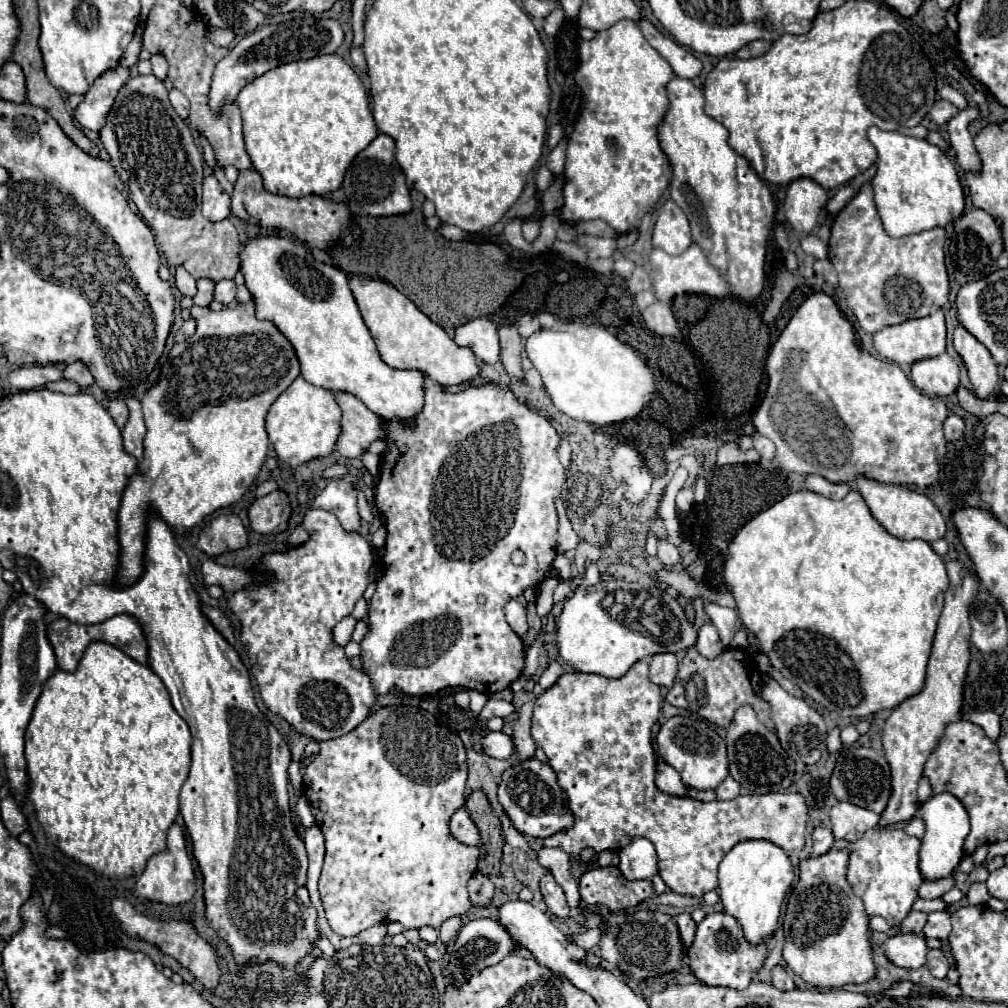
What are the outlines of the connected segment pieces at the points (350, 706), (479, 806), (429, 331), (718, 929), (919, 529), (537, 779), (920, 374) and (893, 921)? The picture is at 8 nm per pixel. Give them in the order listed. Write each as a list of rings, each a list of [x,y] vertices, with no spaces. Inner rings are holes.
[[[307,510],[307,516],[303,518],[303,528],[309,532],[309,540],[307,540],[305,544],[293,548],[293,550],[287,550],[287,552],[271,552],[271,554],[265,554],[265,556],[261,558],[261,562],[257,564],[257,568],[253,570],[257,576],[263,576],[265,582],[253,582],[253,584],[249,584],[247,588],[241,588],[241,590],[233,592],[233,594],[227,598],[227,608],[225,608],[225,610],[239,622],[241,642],[243,642],[243,646],[245,646],[245,650],[247,650],[247,658],[249,658],[249,672],[251,672],[251,676],[257,680],[259,694],[261,694],[265,706],[267,706],[271,712],[275,712],[275,714],[279,714],[281,718],[285,718],[297,732],[301,732],[301,734],[305,734],[305,736],[309,736],[309,738],[313,738],[313,740],[317,740],[317,742],[323,742],[323,740],[339,738],[339,736],[351,732],[351,730],[355,730],[355,728],[361,724],[361,720],[365,720],[365,718],[369,716],[369,712],[371,712],[371,708],[375,706],[375,700],[377,700],[375,690],[373,690],[373,686],[371,686],[371,678],[367,676],[367,672],[357,670],[357,668],[349,662],[349,658],[345,656],[345,648],[339,646],[339,644],[333,640],[333,628],[335,628],[335,624],[337,624],[341,618],[345,618],[345,616],[349,616],[349,614],[353,612],[355,602],[363,596],[365,588],[369,586],[369,568],[371,568],[371,564],[373,564],[373,552],[371,552],[369,544],[363,540],[361,534],[343,532],[339,520],[337,520],[331,512],[327,512],[327,510]]]
[[[473,792],[467,802],[467,812],[471,816],[471,820],[475,822],[475,826],[479,828],[479,862],[477,862],[477,870],[485,876],[495,876],[499,874],[499,862],[501,862],[501,850],[503,850],[503,832],[501,832],[501,824],[499,818],[493,814],[487,796],[483,796],[483,792]]]
[[[353,276],[349,286],[357,300],[359,312],[371,330],[381,360],[387,366],[395,370],[419,370],[425,374],[425,378],[431,378],[441,386],[457,386],[463,382],[473,382],[481,376],[481,368],[473,350],[457,346],[441,326],[431,322],[407,296],[403,296],[391,284],[369,276]]]
[[[717,912],[705,916],[705,920],[697,926],[695,940],[687,954],[689,954],[689,968],[699,982],[707,986],[725,986],[725,988],[743,990],[749,986],[757,970],[763,966],[767,948],[765,944],[761,946],[747,944],[743,940],[743,932],[739,924],[735,924],[735,918],[727,916],[725,912]]]
[[[855,476],[853,486],[865,498],[865,502],[867,502],[873,518],[889,534],[893,534],[895,538],[901,538],[901,540],[915,540],[915,538],[919,538],[919,540],[925,540],[925,542],[933,542],[933,540],[943,538],[943,534],[947,530],[945,518],[939,512],[939,508],[933,504],[933,500],[927,498],[925,494],[909,490],[905,486],[881,484],[881,482],[865,478],[865,476]]]
[[[537,758],[517,762],[501,774],[499,802],[505,810],[505,814],[509,816],[509,820],[513,822],[513,826],[519,832],[529,834],[533,838],[553,836],[555,832],[569,828],[573,824],[573,816],[571,816],[571,812],[567,812],[567,802],[565,802],[563,790],[555,782],[555,772],[547,764],[539,762]]]
[[[945,352],[933,358],[923,358],[911,366],[911,378],[917,388],[929,396],[945,398],[959,386],[959,366]]]
[[[875,826],[867,830],[859,840],[835,840],[833,848],[849,852],[847,882],[853,892],[863,900],[869,916],[881,916],[891,926],[899,926],[911,912],[911,906],[919,898],[917,890],[923,884],[919,870],[921,840],[907,836],[899,826]]]

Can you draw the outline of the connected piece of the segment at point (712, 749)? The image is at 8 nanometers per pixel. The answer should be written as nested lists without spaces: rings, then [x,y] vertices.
[[[673,716],[663,722],[657,734],[657,746],[661,758],[673,766],[685,786],[695,790],[715,790],[729,776],[729,760],[725,740],[709,726],[709,722],[691,716]]]

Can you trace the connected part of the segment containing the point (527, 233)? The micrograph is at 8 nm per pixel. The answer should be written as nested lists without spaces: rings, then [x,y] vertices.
[[[531,218],[531,220],[525,220],[523,222],[523,236],[527,242],[535,242],[537,236],[539,236],[539,220]]]

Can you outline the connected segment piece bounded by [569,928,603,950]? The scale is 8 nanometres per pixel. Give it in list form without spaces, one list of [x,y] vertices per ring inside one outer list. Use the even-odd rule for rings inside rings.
[[[595,928],[595,930],[587,930],[585,934],[573,934],[573,936],[569,936],[569,938],[571,938],[571,940],[575,940],[575,944],[579,944],[581,948],[591,950],[593,946],[597,946],[597,944],[599,944],[601,936],[603,936],[603,930]]]

